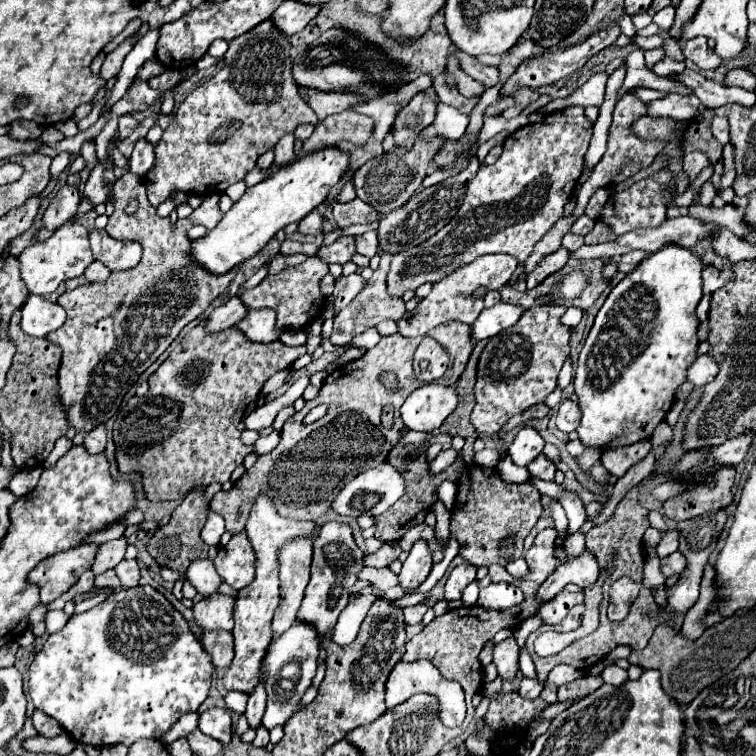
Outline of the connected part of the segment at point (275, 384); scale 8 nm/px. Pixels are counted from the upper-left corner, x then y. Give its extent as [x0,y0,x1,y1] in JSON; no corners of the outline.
[260,370,295,396]

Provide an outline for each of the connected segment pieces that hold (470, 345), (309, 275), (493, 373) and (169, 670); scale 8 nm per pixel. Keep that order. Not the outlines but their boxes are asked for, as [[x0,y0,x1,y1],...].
[[430,321,474,385],[238,257,328,329],[470,305,570,433],[30,587,212,745]]

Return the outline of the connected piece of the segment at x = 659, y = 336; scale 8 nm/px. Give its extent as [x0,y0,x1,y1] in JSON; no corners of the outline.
[574,245,702,451]

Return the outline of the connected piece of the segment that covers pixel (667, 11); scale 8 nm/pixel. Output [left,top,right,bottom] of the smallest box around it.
[653,7,676,35]

